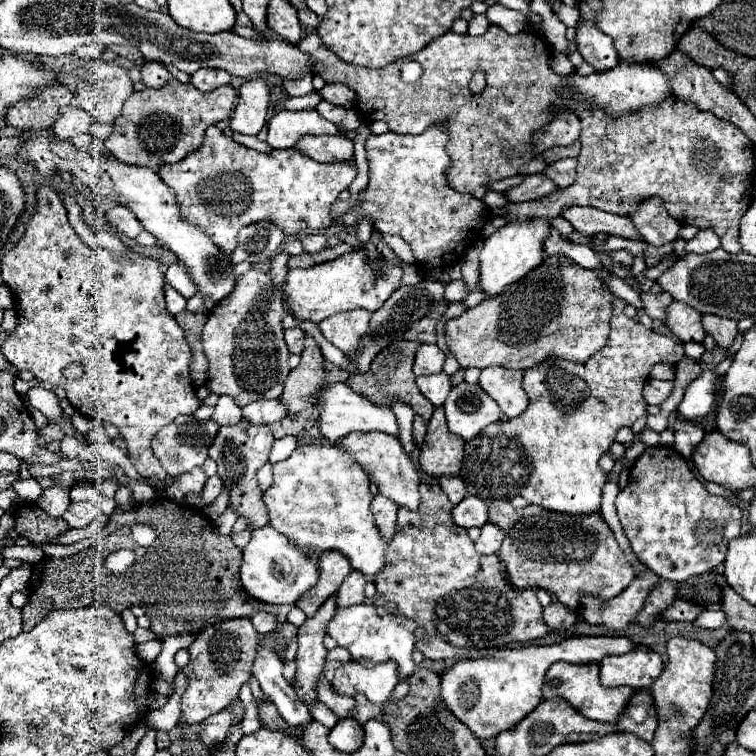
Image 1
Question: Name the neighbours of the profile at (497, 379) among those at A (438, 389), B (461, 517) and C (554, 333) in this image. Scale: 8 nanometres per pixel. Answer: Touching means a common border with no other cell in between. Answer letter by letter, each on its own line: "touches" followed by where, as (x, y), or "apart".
A: apart
B: apart
C: touches (503, 367)

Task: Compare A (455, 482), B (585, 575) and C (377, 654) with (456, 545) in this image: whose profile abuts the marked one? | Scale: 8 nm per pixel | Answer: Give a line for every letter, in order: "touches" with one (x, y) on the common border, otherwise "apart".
A: touches (445, 493)
B: touches (508, 579)
C: touches (402, 616)

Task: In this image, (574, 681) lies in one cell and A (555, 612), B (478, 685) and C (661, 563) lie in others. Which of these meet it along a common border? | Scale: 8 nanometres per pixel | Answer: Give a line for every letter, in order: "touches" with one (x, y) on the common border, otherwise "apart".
A: apart
B: touches (562, 661)
C: apart

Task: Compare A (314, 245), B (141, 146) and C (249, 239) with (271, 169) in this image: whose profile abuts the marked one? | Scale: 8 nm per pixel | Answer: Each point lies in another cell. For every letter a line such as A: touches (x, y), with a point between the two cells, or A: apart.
A: touches (308, 232)
B: touches (189, 152)
C: touches (257, 222)

